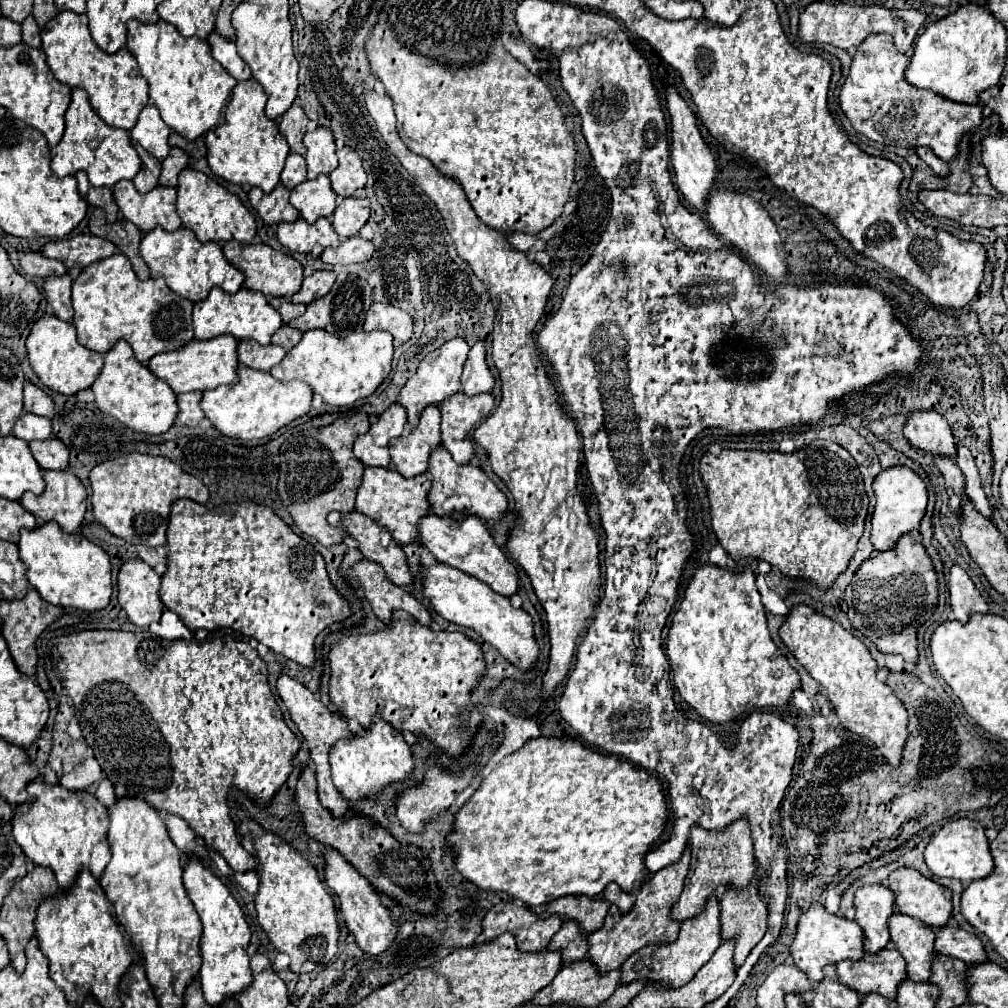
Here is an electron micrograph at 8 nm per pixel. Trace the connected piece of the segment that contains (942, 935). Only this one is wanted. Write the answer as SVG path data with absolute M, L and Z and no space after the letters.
M950 925L934 929L934 933L936 933L936 941L934 941L934 951L936 953L962 959L964 963L982 963L982 961L986 961L982 941L976 935L966 933L960 927L954 929Z

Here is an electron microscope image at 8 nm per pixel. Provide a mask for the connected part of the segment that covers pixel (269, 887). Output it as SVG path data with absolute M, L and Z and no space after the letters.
M248 815L238 817L240 833L244 839L252 841L260 867L260 885L254 897L260 927L266 931L270 943L280 953L290 957L290 969L294 973L310 973L328 965L336 955L340 929L336 921L334 901L324 888L317 869L276 833L262 829L262 825L258 825Z

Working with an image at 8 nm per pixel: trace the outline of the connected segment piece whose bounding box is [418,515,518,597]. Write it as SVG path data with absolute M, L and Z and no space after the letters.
M424 515L418 521L418 533L420 543L428 547L428 551L438 559L444 561L484 583L488 583L496 593L502 593L504 597L510 597L518 589L518 577L514 565L506 559L506 555L500 551L500 547L494 543L486 527L480 519L474 515L466 515L462 519L454 519L450 515L438 517L438 515Z

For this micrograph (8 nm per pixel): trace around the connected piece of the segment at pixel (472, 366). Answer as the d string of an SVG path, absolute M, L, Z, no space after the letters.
M474 343L470 347L468 359L464 363L462 371L462 391L466 395L476 395L484 391L492 391L494 387L494 375L490 373L486 359L484 359L484 343Z

